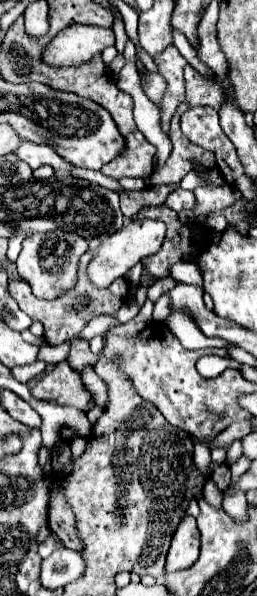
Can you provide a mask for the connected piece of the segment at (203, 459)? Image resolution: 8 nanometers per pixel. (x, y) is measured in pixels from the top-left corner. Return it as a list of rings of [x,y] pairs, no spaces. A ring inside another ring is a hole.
[[[196,442],[194,444],[193,460],[196,468],[203,475],[207,475],[211,463],[211,450],[207,446]]]

